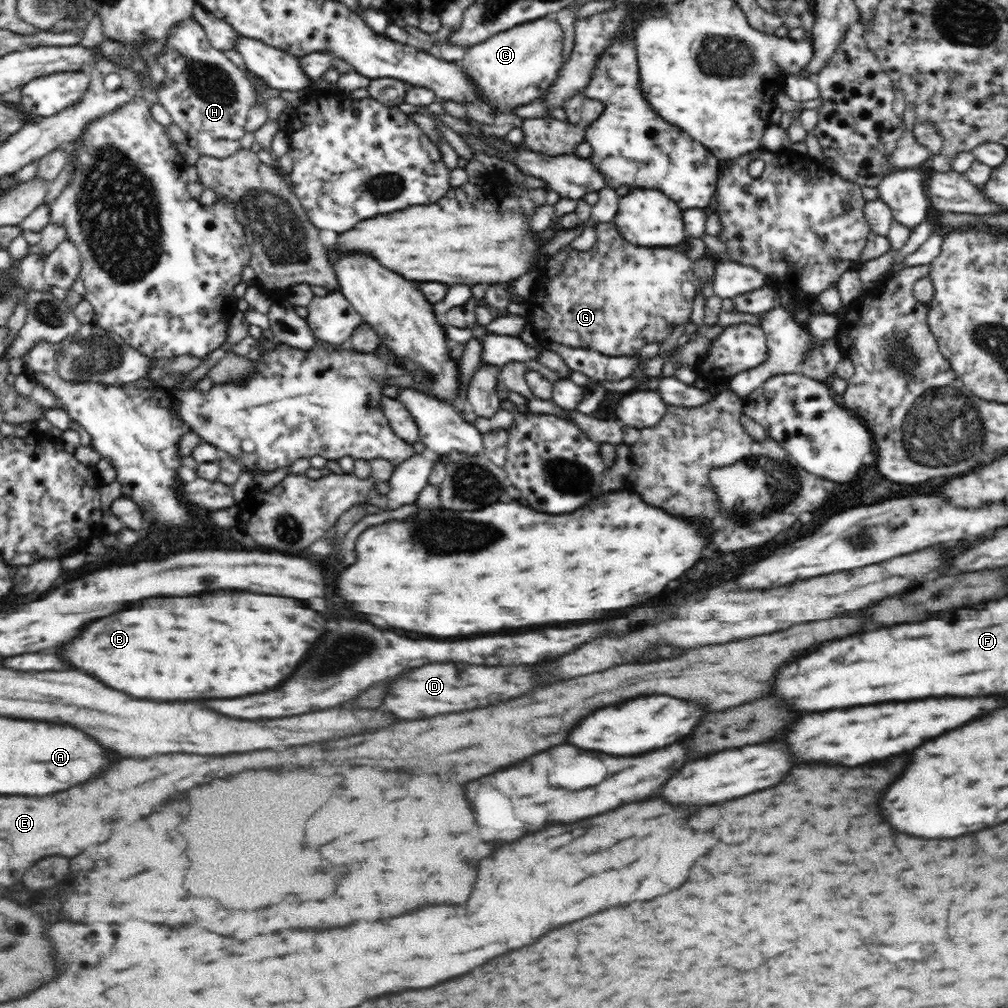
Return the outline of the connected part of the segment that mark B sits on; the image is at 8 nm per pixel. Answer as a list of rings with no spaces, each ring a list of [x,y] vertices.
[[[224,590],[224,592],[216,592],[214,596],[198,594],[198,596],[190,596],[190,598],[160,598],[160,596],[156,596],[156,598],[136,602],[118,614],[112,614],[108,618],[100,618],[100,620],[88,624],[78,634],[78,638],[74,638],[70,644],[62,646],[60,654],[70,662],[70,666],[88,672],[94,678],[100,678],[106,686],[110,686],[114,690],[122,690],[134,698],[148,698],[148,700],[236,698],[236,696],[246,696],[246,694],[254,694],[254,692],[266,692],[266,690],[282,684],[282,680],[286,680],[286,676],[290,676],[294,672],[298,662],[302,662],[304,654],[316,642],[316,638],[324,632],[324,628],[326,626],[324,626],[324,620],[320,618],[320,614],[312,612],[310,608],[296,606],[292,598],[284,598],[284,596],[266,596],[266,594],[254,594],[254,592],[244,592],[244,590]]]

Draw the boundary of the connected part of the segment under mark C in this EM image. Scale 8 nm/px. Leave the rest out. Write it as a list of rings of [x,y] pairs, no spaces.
[[[550,15],[513,26],[465,49],[465,55],[454,63],[476,83],[482,103],[488,105],[494,118],[510,113],[519,106],[544,95],[557,77],[562,63],[564,32]]]

